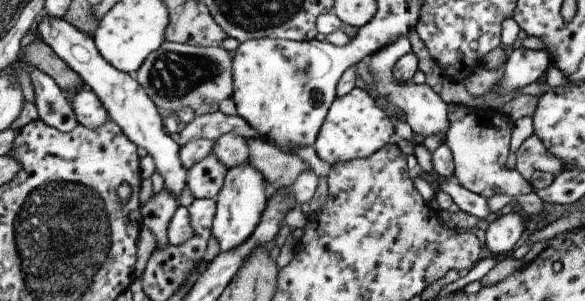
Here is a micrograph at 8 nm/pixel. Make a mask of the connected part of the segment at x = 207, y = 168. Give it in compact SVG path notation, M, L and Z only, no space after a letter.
M209 154L187 171L186 184L195 199L213 199L224 185L227 171L215 155Z

